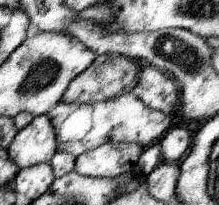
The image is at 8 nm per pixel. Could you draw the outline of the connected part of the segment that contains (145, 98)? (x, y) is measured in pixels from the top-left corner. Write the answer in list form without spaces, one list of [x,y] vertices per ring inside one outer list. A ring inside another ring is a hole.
[[[146,65],[140,72],[140,82],[131,93],[151,109],[170,115],[178,102],[178,87],[174,76],[164,75],[164,70]]]

